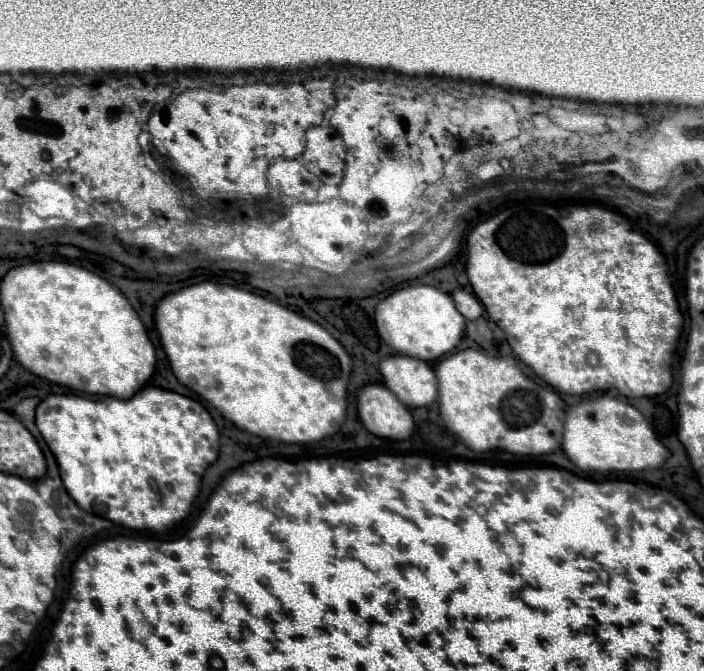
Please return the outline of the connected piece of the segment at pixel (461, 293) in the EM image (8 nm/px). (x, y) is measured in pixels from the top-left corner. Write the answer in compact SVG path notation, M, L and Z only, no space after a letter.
M464 288L454 290L454 292L452 292L452 300L454 300L454 304L456 304L456 310L458 310L466 320L476 320L476 318L480 318L482 312L484 312L480 300L478 300L474 294L466 292Z

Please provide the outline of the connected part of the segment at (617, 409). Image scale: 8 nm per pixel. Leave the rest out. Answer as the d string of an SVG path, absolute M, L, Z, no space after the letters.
M598 396L568 408L562 450L580 470L592 472L638 472L658 468L668 458L668 450L664 450L646 418L634 406L610 396Z

